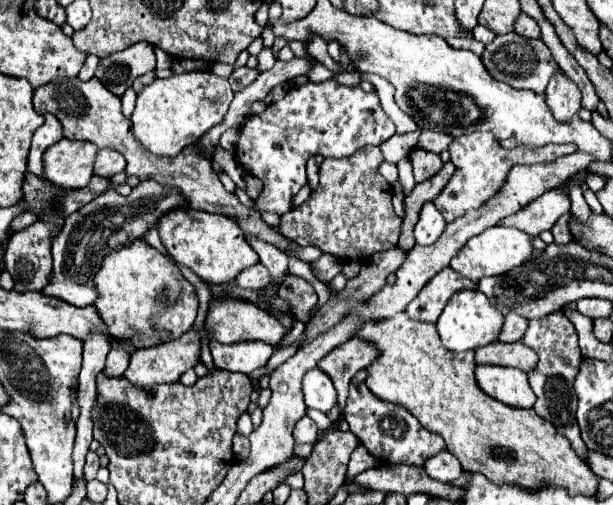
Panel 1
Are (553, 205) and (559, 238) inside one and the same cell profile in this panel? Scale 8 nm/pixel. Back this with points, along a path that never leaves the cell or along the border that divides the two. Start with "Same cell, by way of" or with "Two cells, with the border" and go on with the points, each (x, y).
Two cells, with the border (550, 230), (551, 227), (556, 223), (556, 220), (559, 218), (559, 215), (571, 211)

